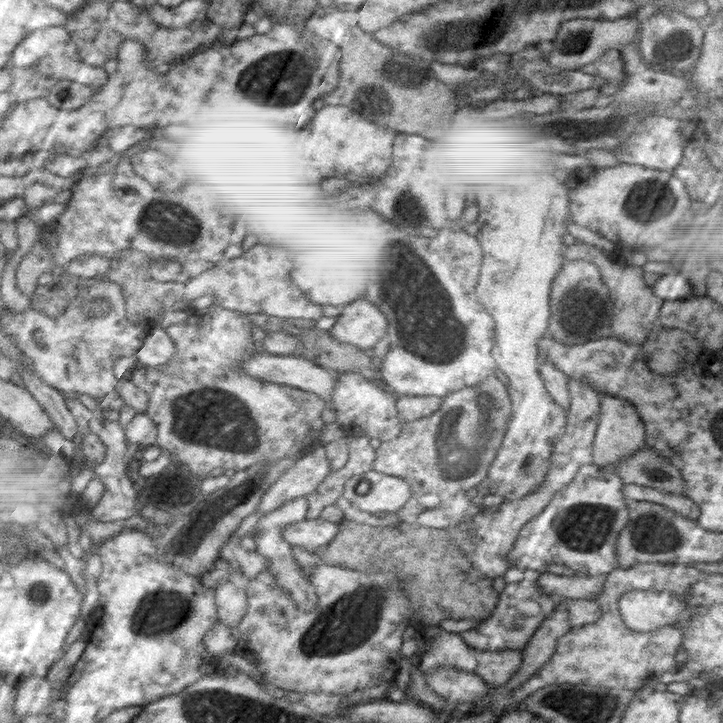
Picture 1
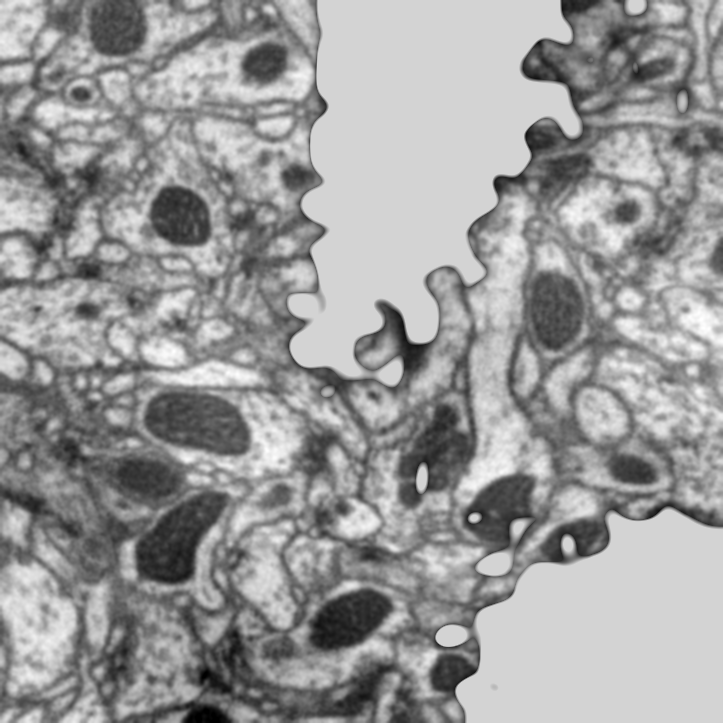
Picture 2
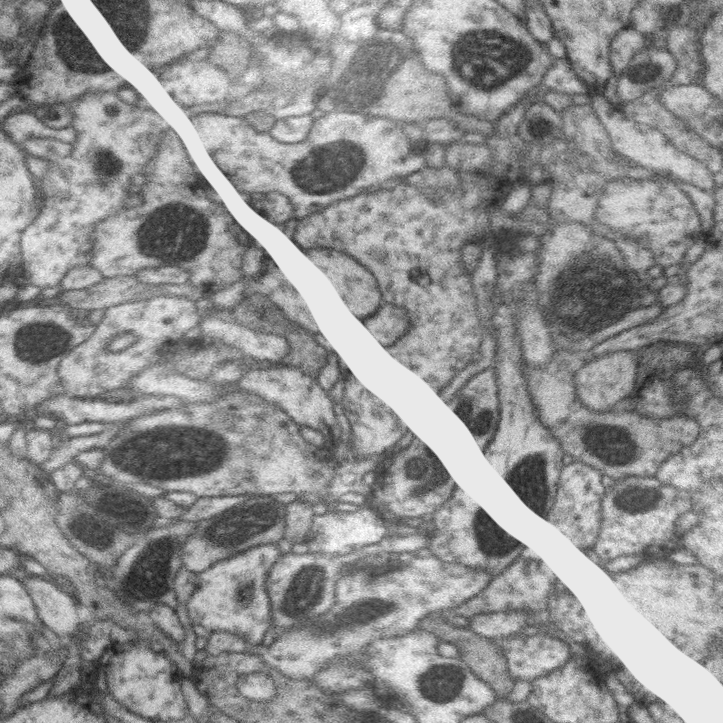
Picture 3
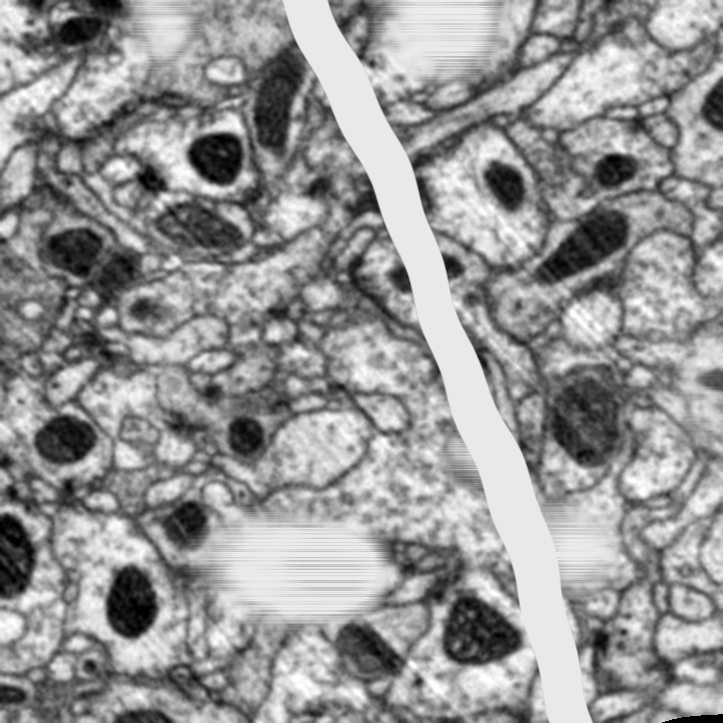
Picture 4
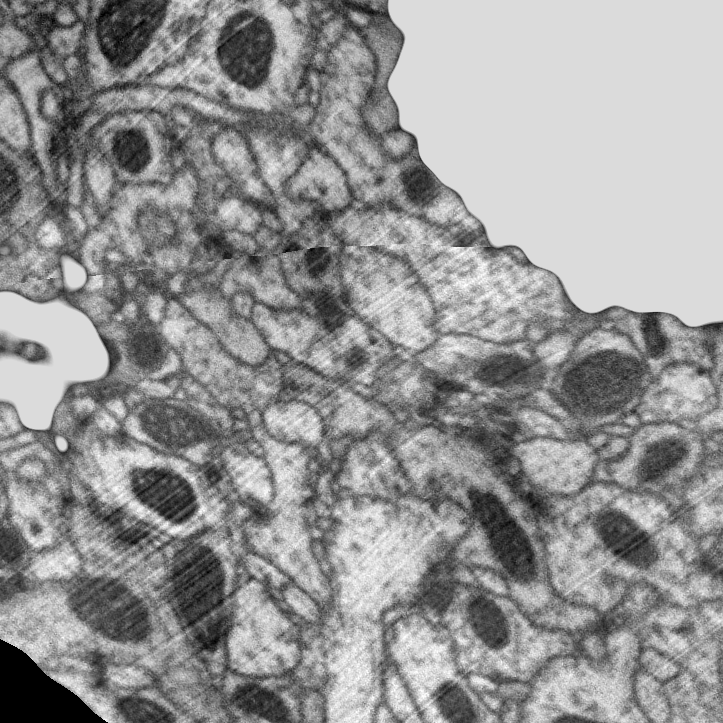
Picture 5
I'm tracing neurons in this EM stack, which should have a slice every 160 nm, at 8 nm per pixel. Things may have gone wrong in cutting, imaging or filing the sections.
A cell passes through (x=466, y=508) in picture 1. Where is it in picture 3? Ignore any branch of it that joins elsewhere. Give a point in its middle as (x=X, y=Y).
(x=412, y=484)

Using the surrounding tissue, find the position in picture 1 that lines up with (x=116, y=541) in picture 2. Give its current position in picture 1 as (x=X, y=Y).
(x=129, y=541)

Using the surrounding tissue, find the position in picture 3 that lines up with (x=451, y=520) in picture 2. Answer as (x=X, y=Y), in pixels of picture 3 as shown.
(x=461, y=521)

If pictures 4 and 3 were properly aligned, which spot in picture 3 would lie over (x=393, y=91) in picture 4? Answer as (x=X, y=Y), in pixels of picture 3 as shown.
(x=404, y=635)

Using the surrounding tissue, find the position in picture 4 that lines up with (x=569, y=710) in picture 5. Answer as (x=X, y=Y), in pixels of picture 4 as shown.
(x=717, y=134)

